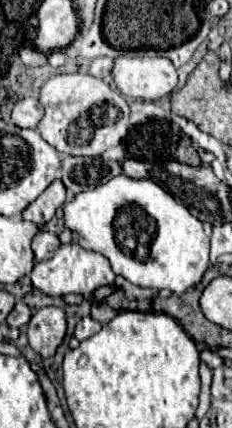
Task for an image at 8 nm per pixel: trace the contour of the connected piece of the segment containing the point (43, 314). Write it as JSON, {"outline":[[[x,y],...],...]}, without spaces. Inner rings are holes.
{"outline":[[[44,307],[28,323],[30,347],[42,357],[54,357],[66,335],[66,315],[62,307]]]}

